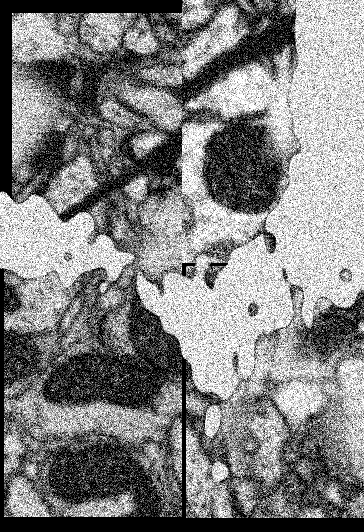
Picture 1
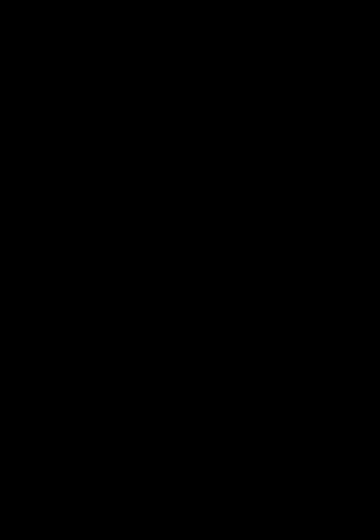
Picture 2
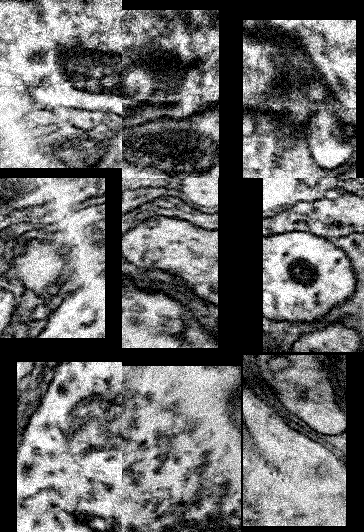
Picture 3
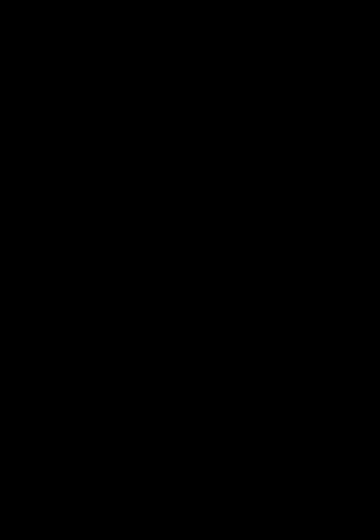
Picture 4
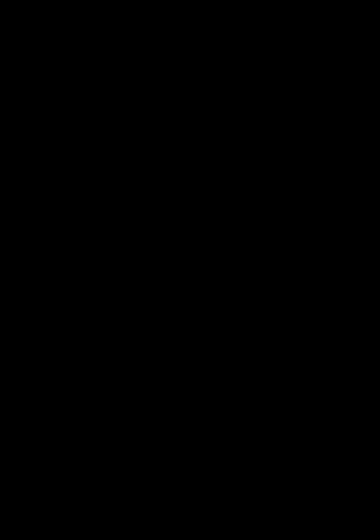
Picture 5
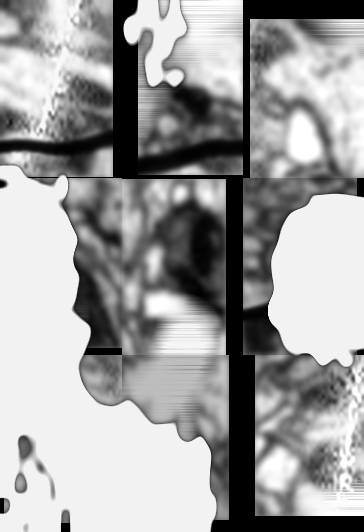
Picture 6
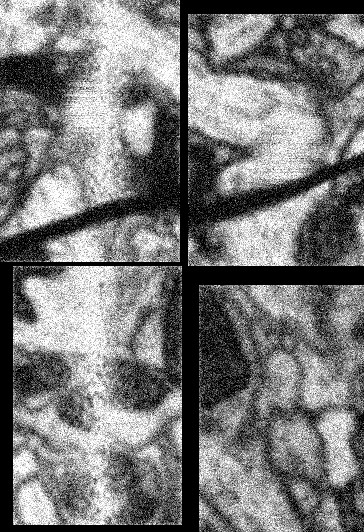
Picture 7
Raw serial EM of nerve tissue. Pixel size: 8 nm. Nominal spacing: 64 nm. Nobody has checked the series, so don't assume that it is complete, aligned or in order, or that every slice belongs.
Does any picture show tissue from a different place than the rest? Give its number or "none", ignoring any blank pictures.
3

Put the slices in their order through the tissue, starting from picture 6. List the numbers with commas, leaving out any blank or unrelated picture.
6, 7, 1

